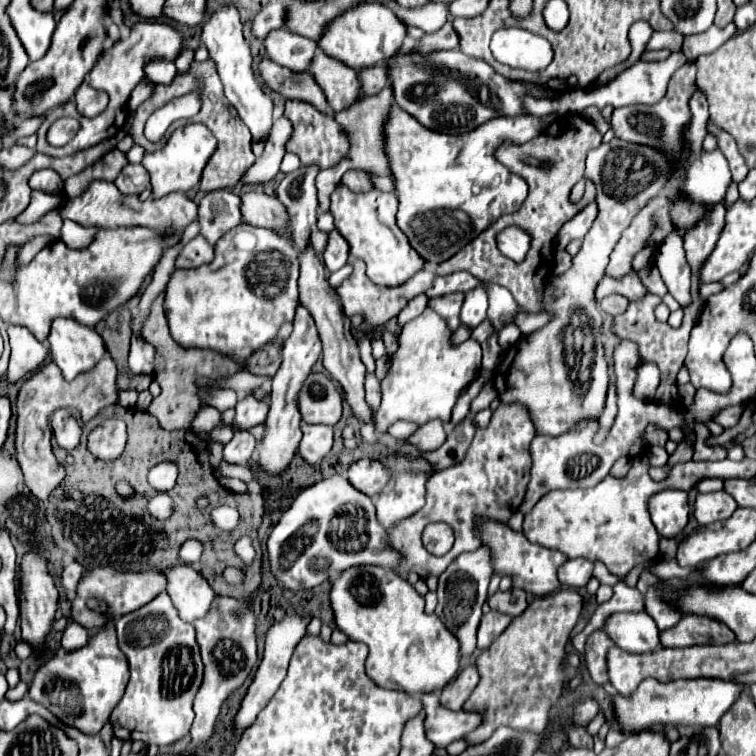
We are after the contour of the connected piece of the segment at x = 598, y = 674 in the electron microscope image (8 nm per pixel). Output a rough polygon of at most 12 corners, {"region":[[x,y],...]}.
{"region":[[606,632],[586,642],[586,666],[596,684],[608,684],[606,654],[614,646]]}

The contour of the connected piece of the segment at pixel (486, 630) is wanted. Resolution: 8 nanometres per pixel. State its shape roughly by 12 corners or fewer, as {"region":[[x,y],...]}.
{"region":[[494,610],[484,614],[478,626],[478,650],[506,630],[510,616]]}

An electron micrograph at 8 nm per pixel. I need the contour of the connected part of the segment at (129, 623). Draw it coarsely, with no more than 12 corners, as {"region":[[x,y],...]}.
{"region":[[168,594],[114,624],[130,682],[114,738],[168,746],[202,658]]}

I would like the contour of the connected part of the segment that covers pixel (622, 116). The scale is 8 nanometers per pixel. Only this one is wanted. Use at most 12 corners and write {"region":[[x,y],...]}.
{"region":[[688,62],[652,106],[612,112],[616,138],[682,152],[696,92]]}

